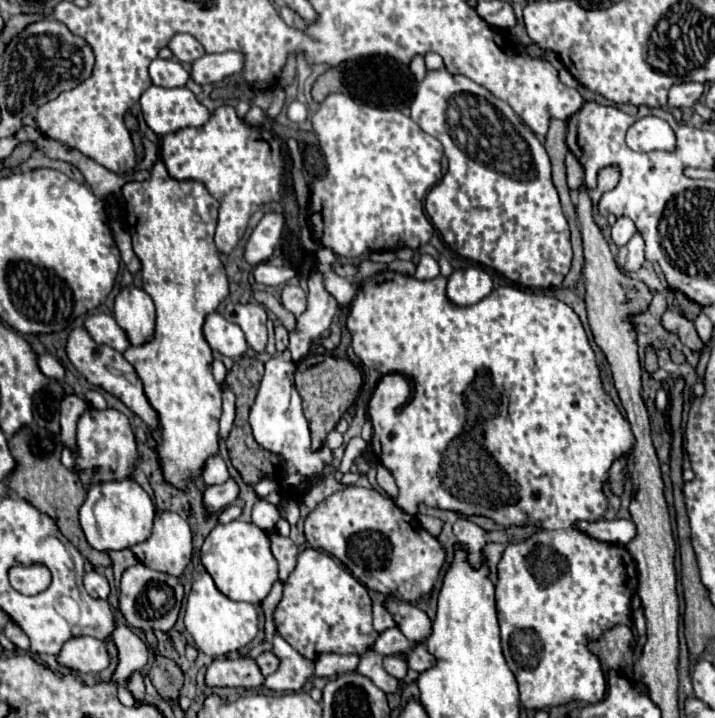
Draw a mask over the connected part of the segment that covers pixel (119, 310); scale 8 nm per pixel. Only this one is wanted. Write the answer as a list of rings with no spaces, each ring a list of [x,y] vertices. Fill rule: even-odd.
[[[124,288],[114,302],[114,318],[126,332],[132,346],[146,344],[154,338],[156,312],[152,298],[142,288]]]

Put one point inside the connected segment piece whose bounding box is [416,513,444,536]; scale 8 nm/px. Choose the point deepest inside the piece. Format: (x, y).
(433, 525)

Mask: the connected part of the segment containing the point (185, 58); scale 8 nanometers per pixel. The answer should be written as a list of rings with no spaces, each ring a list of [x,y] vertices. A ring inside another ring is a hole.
[[[176,34],[170,40],[168,48],[172,50],[174,58],[178,58],[180,62],[192,62],[192,60],[196,60],[196,58],[200,58],[204,54],[202,44],[190,34]]]

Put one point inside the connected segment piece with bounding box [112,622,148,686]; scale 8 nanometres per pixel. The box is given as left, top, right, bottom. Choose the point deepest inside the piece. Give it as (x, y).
(133, 653)

